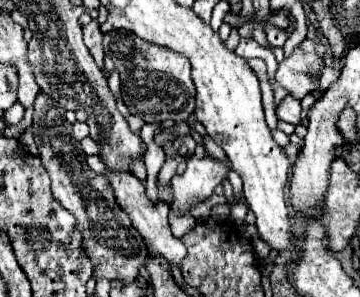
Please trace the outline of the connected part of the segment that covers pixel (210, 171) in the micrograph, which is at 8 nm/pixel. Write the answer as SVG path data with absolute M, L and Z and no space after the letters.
M197 146L195 154L187 160L185 172L175 174L171 180L175 194L171 208L177 212L189 212L195 198L211 196L215 186L227 178L227 172L229 166L225 162L211 158L203 146Z

